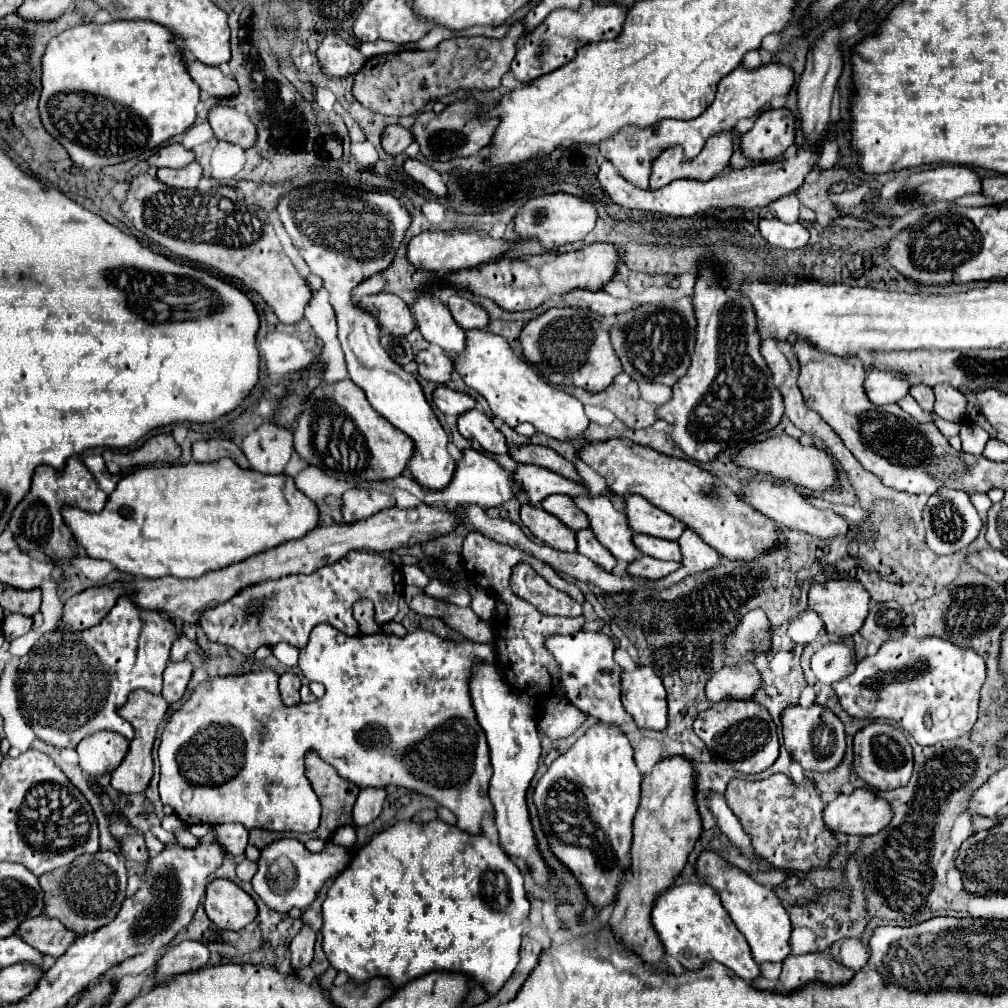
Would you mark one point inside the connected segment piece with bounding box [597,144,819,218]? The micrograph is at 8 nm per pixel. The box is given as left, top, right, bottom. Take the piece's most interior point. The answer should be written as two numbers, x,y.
753,186

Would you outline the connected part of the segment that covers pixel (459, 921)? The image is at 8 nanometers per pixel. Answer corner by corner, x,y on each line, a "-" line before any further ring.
431,820
427,824
397,822
395,826
373,836
373,840
355,854
351,864
339,874
339,878
335,878
335,882
327,890
327,898
323,902
323,930
321,930
323,950
331,966
337,972
347,972
351,978
355,978
355,982
365,982
373,976
387,976
391,984
403,986
409,980
419,978
421,974
427,974
433,970
453,970
453,972
467,974
475,982
481,982
485,990
493,996
511,978
513,970
519,964
519,944
521,944
521,934
523,934
521,922
523,918
527,918
527,914
529,914
529,900
523,888
523,874
505,854
505,850
499,844
491,842
485,834
469,834
443,820

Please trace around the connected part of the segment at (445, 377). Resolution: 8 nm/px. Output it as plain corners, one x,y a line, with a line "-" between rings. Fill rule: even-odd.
421,350
415,356
415,362
417,362
417,372
419,372
421,378
437,382
437,384
449,382
453,362
445,356
445,352
441,352
441,350

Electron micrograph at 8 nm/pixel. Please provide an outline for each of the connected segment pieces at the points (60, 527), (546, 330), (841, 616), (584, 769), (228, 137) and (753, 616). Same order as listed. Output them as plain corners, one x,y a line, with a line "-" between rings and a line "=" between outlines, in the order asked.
71,456
61,472
49,466
37,468
31,490
13,510
7,528
13,532
15,542
23,552
39,550
49,560
63,560
63,558
71,560
71,558
77,558
79,552
77,552
71,530
67,528
63,520
59,520
63,506
77,506
79,510
85,510
85,512
101,512
105,508
105,502
107,502
107,494
99,488
99,484
83,466
79,456
=
551,308
529,320
523,326
517,342
525,360
549,384
567,384
589,392
601,392
621,372
621,362
611,348
609,332
599,326
599,320
593,322
575,308
=
827,580
823,584
811,584
809,608
821,616
829,636
849,638
861,630
865,616
869,614
869,594
857,580
=
595,722
565,754
561,754
539,780
533,800
537,804
543,830
553,854
573,870
585,888
587,900
601,910
615,900
615,888
621,882
621,870
629,868
627,852
633,838
633,818
639,806
641,772
633,760
633,748
617,724
=
215,104
215,106
211,106
207,120
209,120
217,140
239,144
241,148
251,148
257,138
257,132
255,132
249,116
243,112
237,112
235,108
=
761,608
747,612
741,618
741,624
733,636
727,640
727,654
741,656
751,650
767,652
771,648
771,634
769,634
769,620

